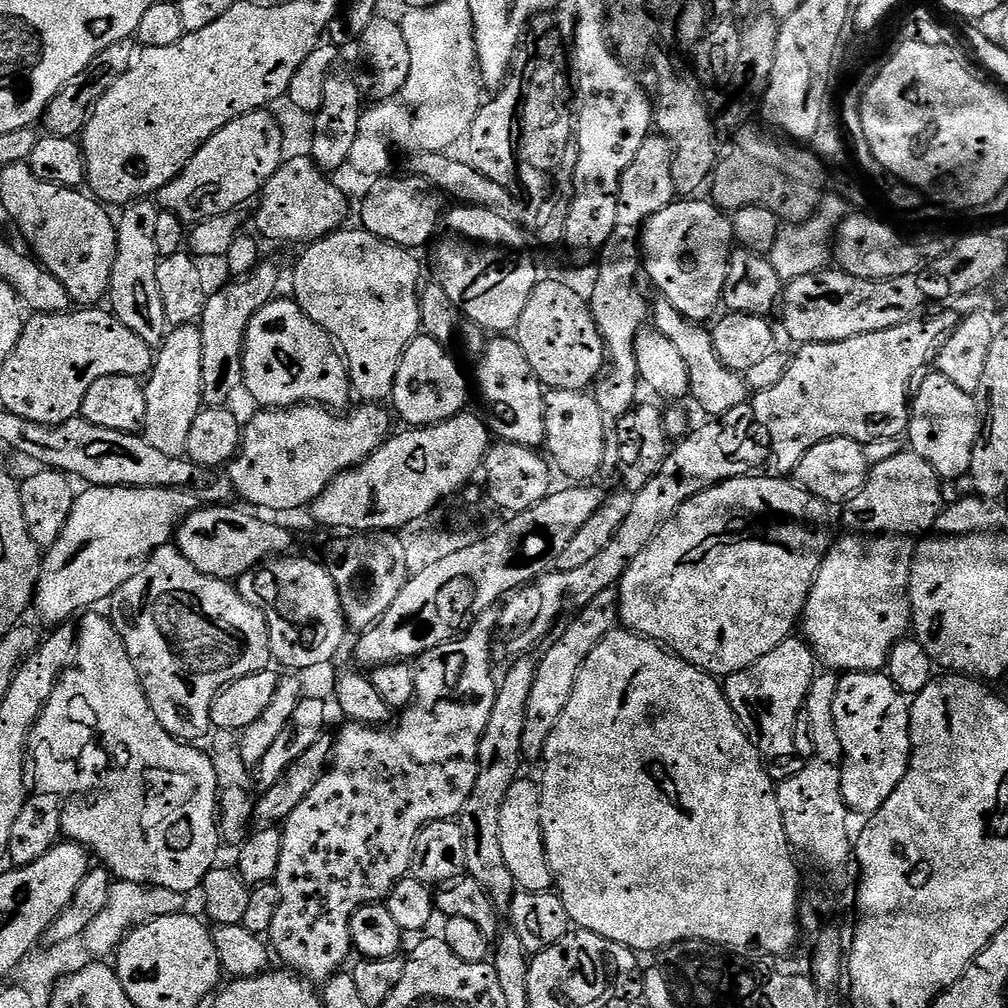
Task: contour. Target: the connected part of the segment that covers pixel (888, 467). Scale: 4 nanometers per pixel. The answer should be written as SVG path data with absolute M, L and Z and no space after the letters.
M901 450L898 454L894 454L894 458L886 458L886 462L878 462L871 465L868 473L868 481L855 492L851 500L843 505L845 536L837 544L835 541L829 547L827 554L824 555L824 561L820 563L820 569L814 578L812 589L804 603L804 614L802 617L802 628L804 624L803 639L807 640L808 645L812 647L812 652L816 656L817 661L825 669L837 674L881 671L887 665L890 650L899 640L903 640L909 635L912 627L912 603L908 597L908 583L910 582L910 574L912 573L912 557L916 554L918 541L935 525L936 518L942 511L940 487L942 487L942 481L937 476L936 471L930 466L930 462L926 462L926 458L922 458L917 452L911 450Z

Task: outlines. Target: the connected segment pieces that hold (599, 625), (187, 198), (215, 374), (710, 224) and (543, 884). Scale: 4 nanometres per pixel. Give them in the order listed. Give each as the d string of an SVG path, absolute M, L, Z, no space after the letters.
M616 588L602 590L602 594L594 594L585 608L575 613L577 616L564 628L564 633L544 652L544 657L536 660L536 677L534 686L530 686L530 702L526 702L526 726L522 726L522 757L525 761L539 761L544 755L544 747L558 726L558 718L562 718L562 710L566 710L566 702L570 702L570 694L574 694L574 682L578 682L580 667L590 658L594 646L602 642L602 638L617 627L620 618L620 593Z
M271 111L247 112L234 118L222 130L218 130L190 158L190 162L158 194L158 204L163 211L172 212L185 226L201 224L215 216L236 212L239 204L255 201L268 179L279 170L286 159L284 153L284 132L280 124L271 116Z
M261 262L246 276L233 279L233 284L209 295L202 310L198 327L202 334L202 390L204 404L210 408L223 408L228 399L241 391L244 383L244 339L254 314L263 304L277 295L280 272L272 264Z
M677 199L644 223L642 268L652 279L657 288L655 291L665 296L678 314L688 320L708 322L717 315L716 307L721 307L724 298L726 270L734 251L734 237L731 219L711 199L700 199Z
M517 778L514 786L506 793L506 802L502 802L502 822L498 822L498 834L502 838L502 854L506 857L506 866L514 878L517 889L526 892L546 892L553 887L552 867L548 864L548 855L544 845L544 831L540 821L540 785L535 779Z

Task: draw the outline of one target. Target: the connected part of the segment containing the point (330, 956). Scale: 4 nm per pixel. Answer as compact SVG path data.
M495 611L483 612L467 632L418 657L414 664L416 697L399 713L400 721L396 725L395 723L391 726L345 723L340 737L338 735L335 737L334 751L326 771L318 778L314 788L306 794L306 798L298 802L294 814L290 814L288 819L283 821L280 833L282 854L278 857L278 870L274 881L278 886L280 905L278 914L274 914L274 922L270 922L266 936L270 941L271 951L275 955L276 952L280 955L280 960L284 963L281 965L285 969L299 974L309 982L323 982L341 971L347 965L344 963L347 962L348 955L353 955L354 952L350 938L352 915L362 906L387 901L393 886L411 873L412 851L416 845L416 835L430 822L459 817L462 806L466 806L466 798L470 798L470 790L474 790L474 782L478 778L478 746L482 742L486 722L490 722L490 710L494 710L494 698L498 687L498 676L492 673L492 635L496 632L496 615Z

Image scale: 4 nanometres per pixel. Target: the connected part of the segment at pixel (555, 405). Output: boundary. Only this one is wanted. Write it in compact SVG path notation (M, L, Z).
M553 388L544 397L544 417L546 418L544 444L546 449L548 448L547 455L555 471L559 475L561 472L562 475L569 476L572 479L569 481L572 482L595 481L600 475L603 446L606 443L604 437L606 421L595 395L587 391L575 392Z

